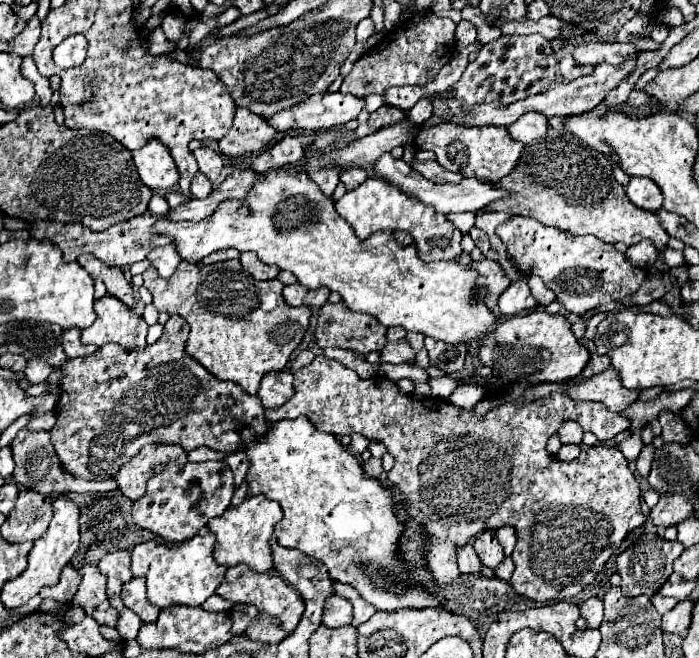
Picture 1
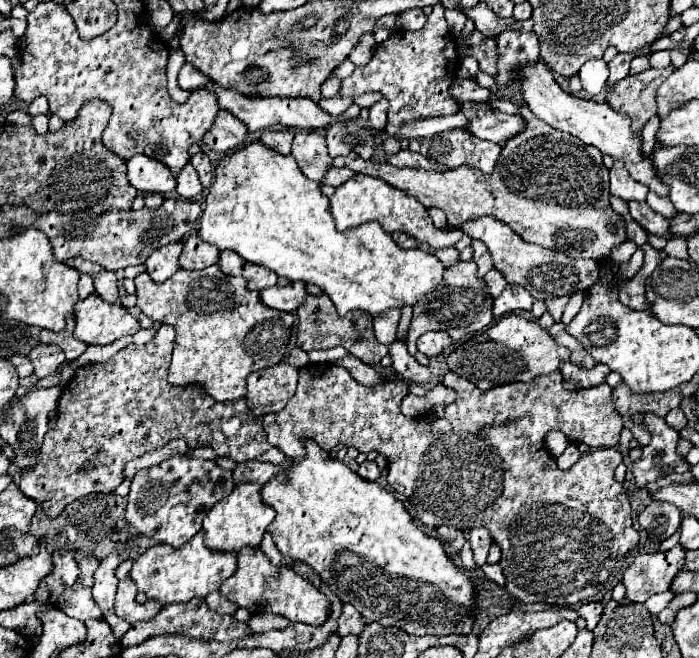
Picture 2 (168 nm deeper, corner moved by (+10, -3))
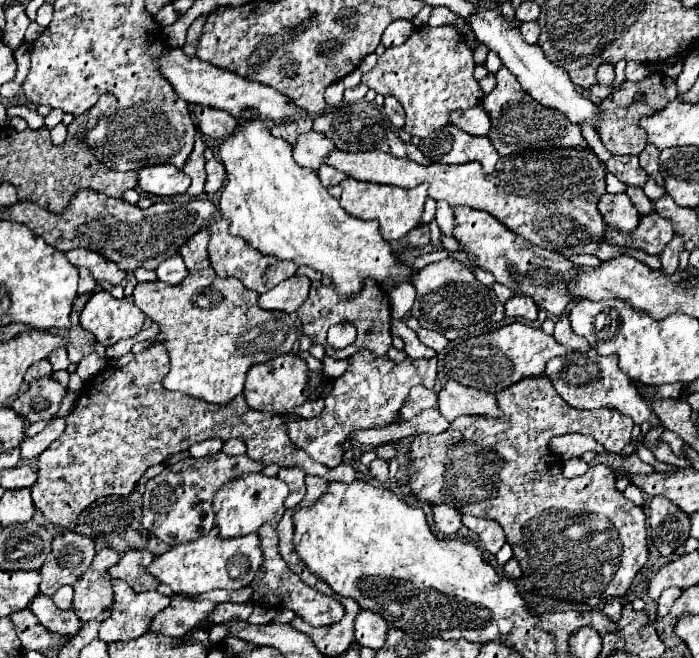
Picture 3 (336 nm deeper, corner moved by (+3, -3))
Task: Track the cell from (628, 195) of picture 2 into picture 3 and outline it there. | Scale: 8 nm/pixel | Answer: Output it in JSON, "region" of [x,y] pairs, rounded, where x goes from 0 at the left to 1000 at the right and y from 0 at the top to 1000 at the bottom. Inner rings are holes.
{"region":[[[877,236],[866,251],[894,281],[920,284],[926,275],[926,263],[914,254],[914,245],[908,236]]]}

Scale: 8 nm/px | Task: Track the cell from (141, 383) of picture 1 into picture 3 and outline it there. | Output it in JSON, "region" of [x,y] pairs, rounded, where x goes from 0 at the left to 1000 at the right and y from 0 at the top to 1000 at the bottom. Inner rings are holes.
{"region":[[[222,524],[196,536],[185,555],[170,561],[153,558],[119,585],[107,622],[93,637],[93,655],[56,691],[56,728],[44,740],[50,771],[73,795],[96,801],[142,755],[185,752],[216,707],[302,664],[313,664],[316,670],[345,667],[353,679],[353,695],[376,701],[379,707],[431,710],[436,719],[456,722],[468,731],[508,731],[508,713],[502,707],[488,704],[479,713],[468,713],[439,688],[422,682],[402,631],[356,622],[348,600],[325,616],[302,616],[256,594],[239,594],[230,585],[239,567],[242,540],[233,524]]]}

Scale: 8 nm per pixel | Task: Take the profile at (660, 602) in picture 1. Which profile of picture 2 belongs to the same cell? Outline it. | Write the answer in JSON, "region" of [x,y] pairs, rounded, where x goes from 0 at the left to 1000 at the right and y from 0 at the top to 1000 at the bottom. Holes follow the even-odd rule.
{"region":[[[950,898],[950,901],[941,901],[941,904],[933,904],[921,919],[927,922],[927,929],[933,932],[933,935],[938,935],[938,932],[944,932],[959,913],[961,913],[961,901],[959,898]]]}

